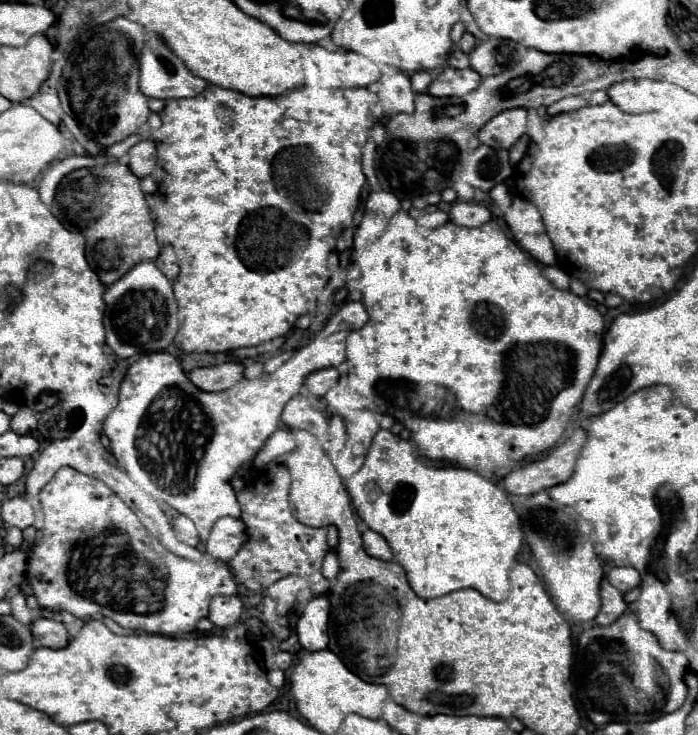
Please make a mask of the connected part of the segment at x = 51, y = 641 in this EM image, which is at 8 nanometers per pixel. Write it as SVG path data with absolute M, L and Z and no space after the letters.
M38 618L32 624L32 630L34 630L34 636L36 636L36 644L42 646L42 648L60 650L60 648L66 648L70 644L70 640L72 640L68 630L66 630L66 624L60 622L60 620Z

